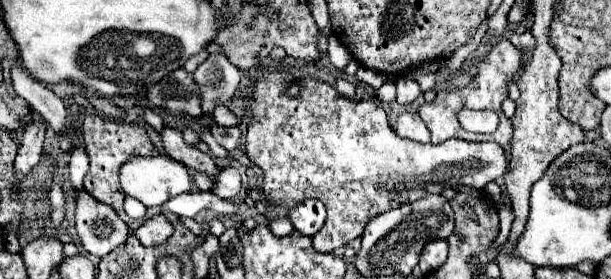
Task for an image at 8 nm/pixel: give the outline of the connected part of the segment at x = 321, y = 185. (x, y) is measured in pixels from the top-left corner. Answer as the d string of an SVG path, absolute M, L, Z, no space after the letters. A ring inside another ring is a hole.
M266 73L254 87L252 113L254 119L248 125L246 153L256 163L266 179L262 191L270 203L280 207L294 207L302 199L320 199L328 209L324 231L320 231L312 243L318 253L332 253L352 239L358 239L368 219L390 211L402 203L416 201L428 193L440 193L442 181L448 187L468 185L472 189L484 189L486 183L500 179L508 169L508 159L498 143L468 143L462 139L450 139L440 145L420 145L410 139L400 139L388 125L384 109L376 101L350 101L342 97L334 87L324 81L302 77L302 91L296 97L288 97L284 91L284 73ZM434 187L440 187L434 191Z

